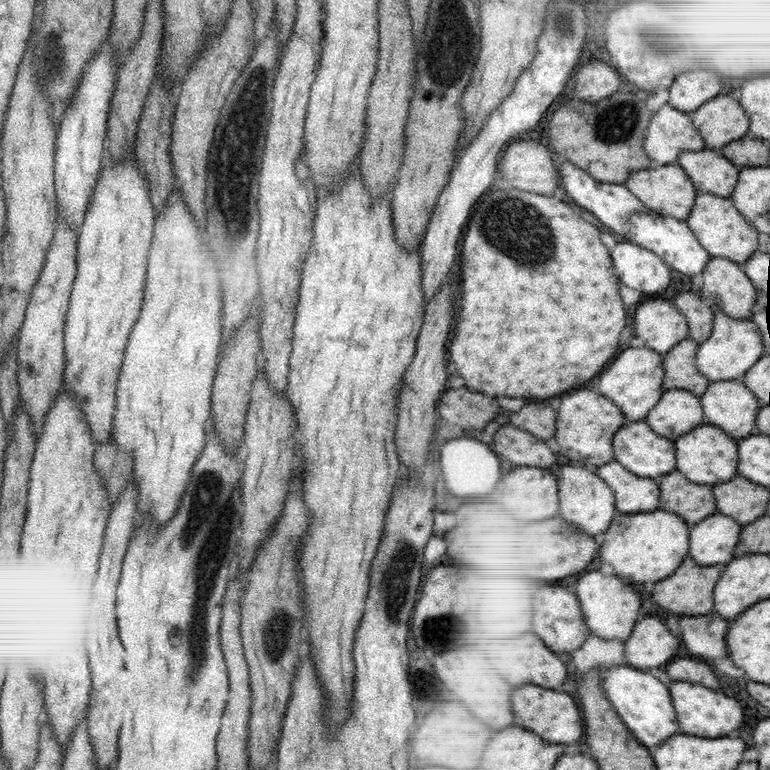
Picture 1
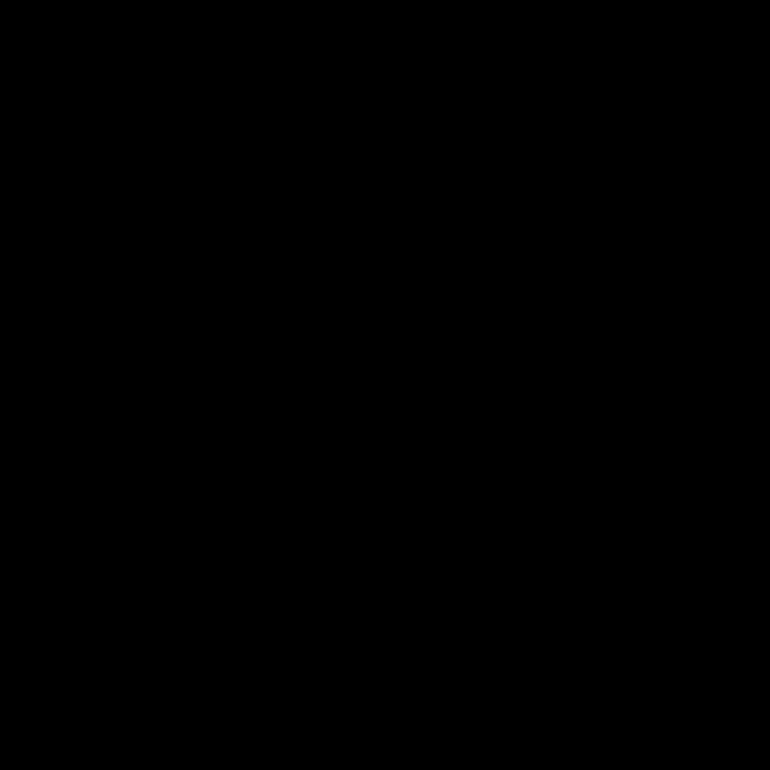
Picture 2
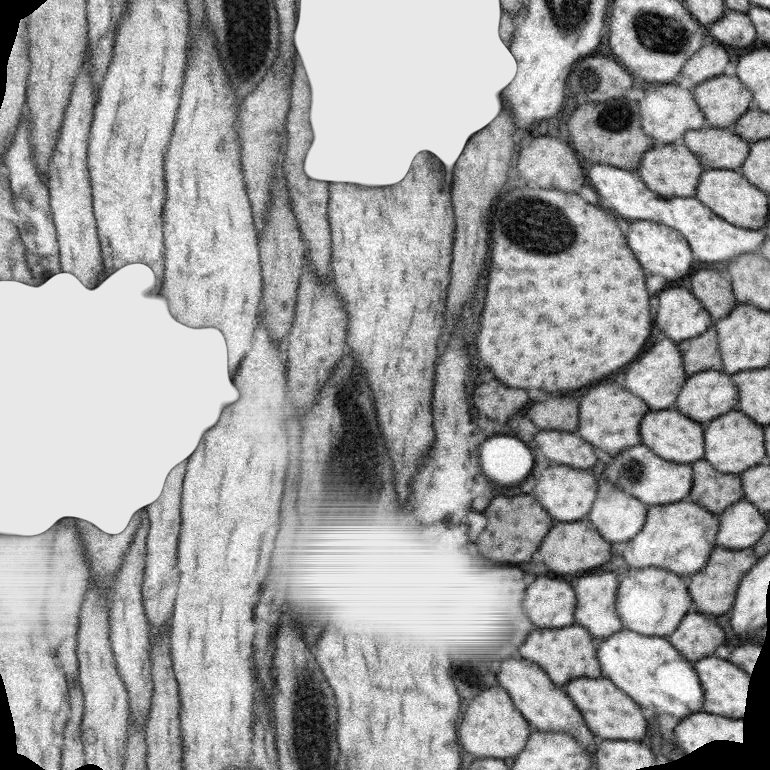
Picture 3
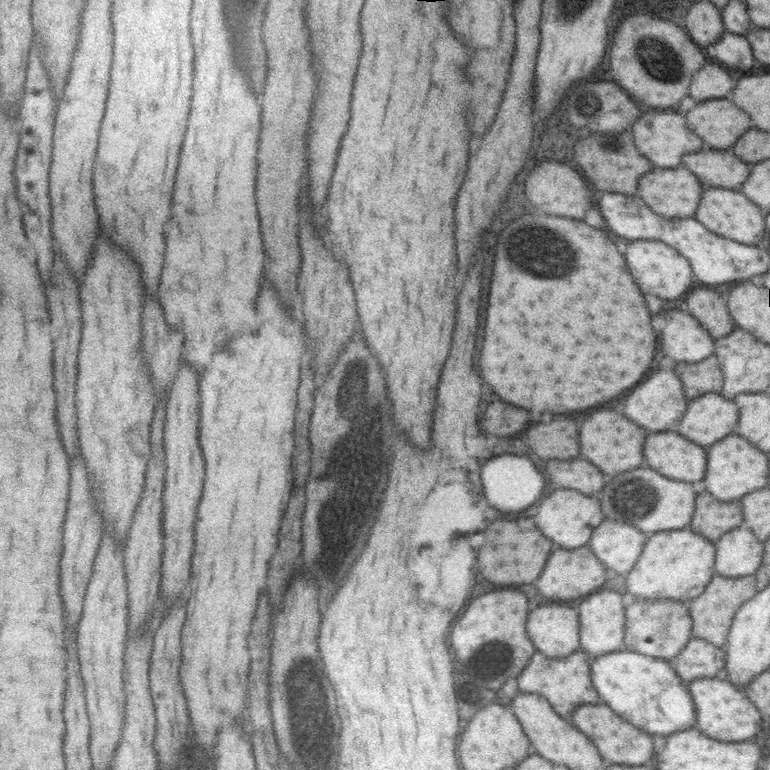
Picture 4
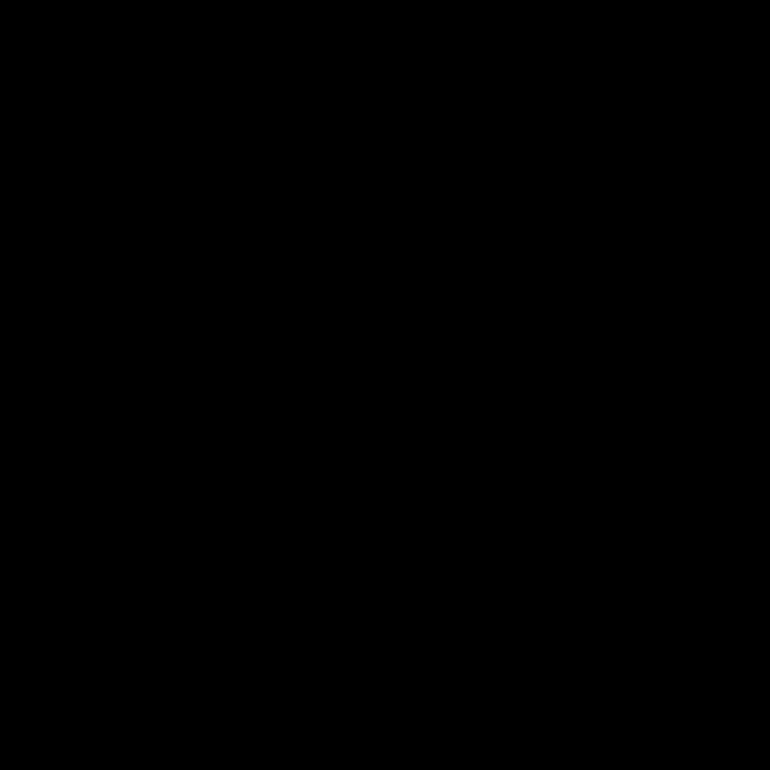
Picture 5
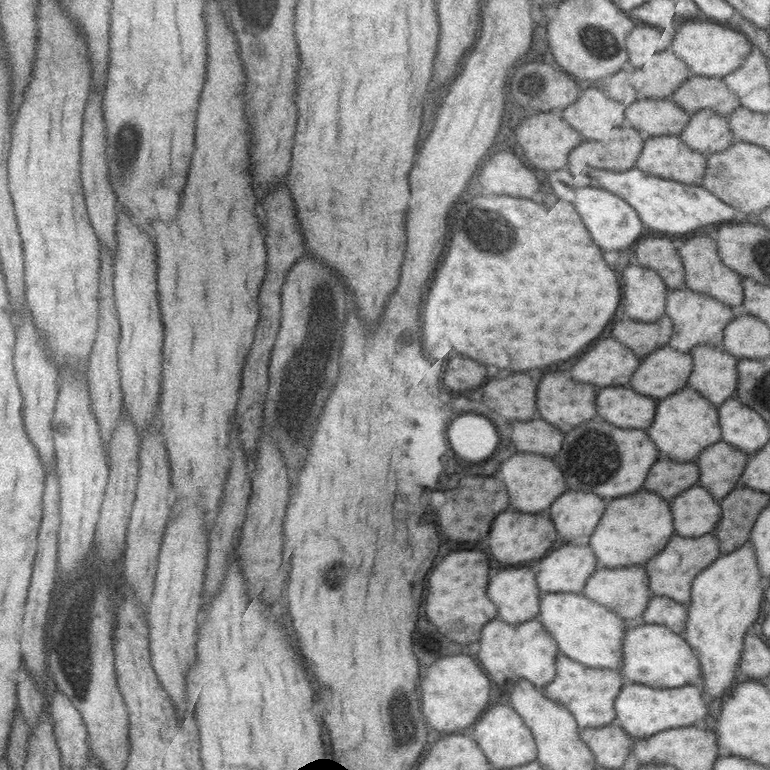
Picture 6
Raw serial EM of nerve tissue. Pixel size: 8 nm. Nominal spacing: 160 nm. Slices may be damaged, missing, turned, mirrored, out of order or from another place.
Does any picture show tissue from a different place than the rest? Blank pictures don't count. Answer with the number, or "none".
none

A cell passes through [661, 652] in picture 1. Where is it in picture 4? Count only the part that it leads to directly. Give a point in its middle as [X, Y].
[698, 659]

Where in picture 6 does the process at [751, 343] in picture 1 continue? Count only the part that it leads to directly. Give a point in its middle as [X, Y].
[697, 319]

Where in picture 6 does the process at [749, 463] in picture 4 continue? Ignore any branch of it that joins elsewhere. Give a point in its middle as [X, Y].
[686, 424]

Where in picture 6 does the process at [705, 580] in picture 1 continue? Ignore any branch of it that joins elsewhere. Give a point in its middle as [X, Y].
[670, 575]

